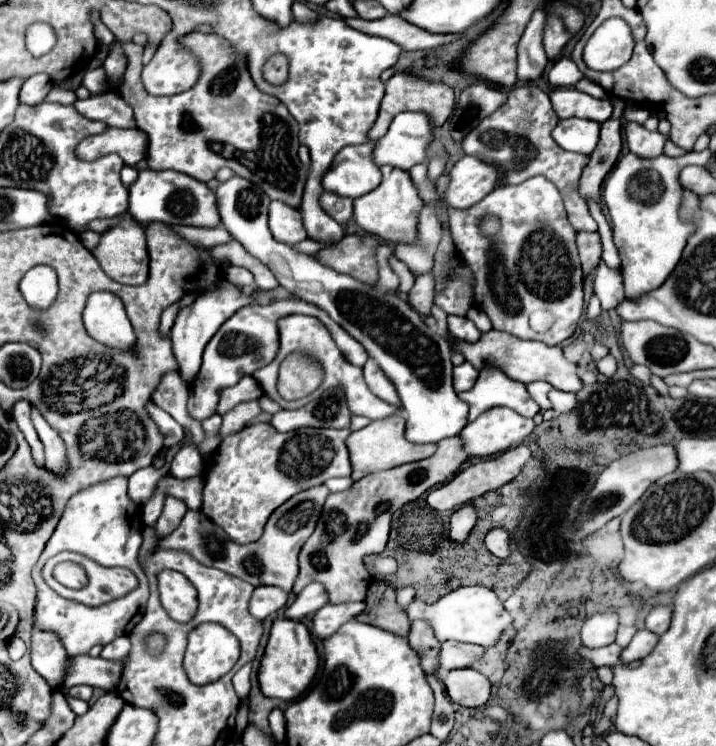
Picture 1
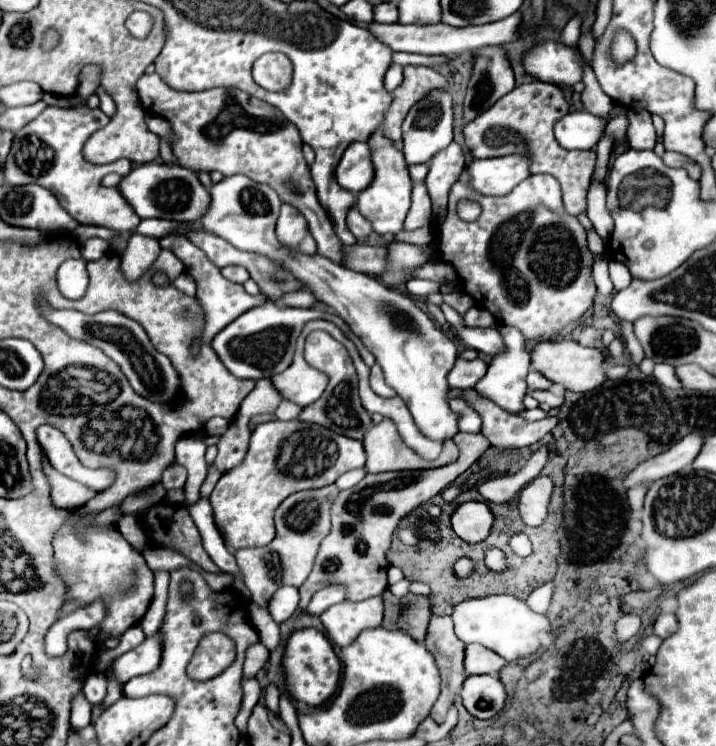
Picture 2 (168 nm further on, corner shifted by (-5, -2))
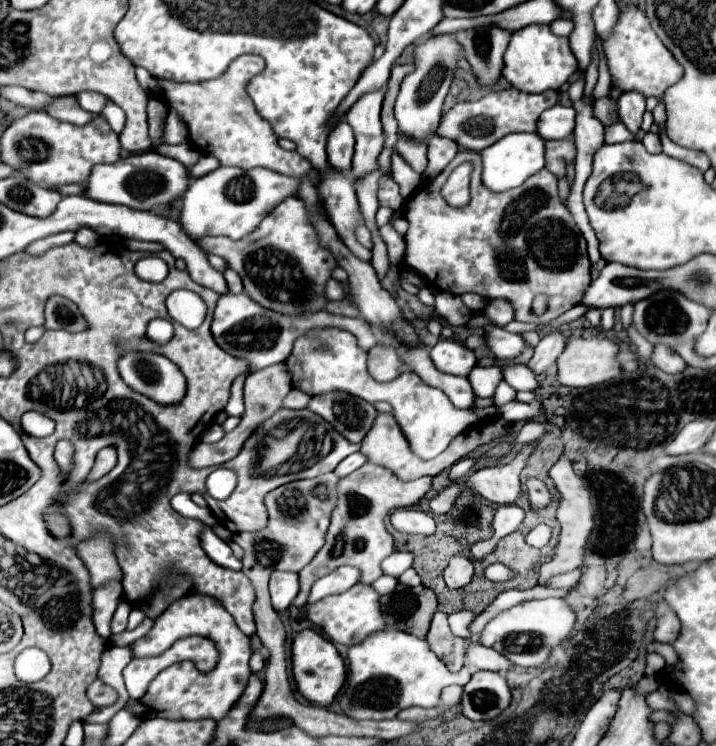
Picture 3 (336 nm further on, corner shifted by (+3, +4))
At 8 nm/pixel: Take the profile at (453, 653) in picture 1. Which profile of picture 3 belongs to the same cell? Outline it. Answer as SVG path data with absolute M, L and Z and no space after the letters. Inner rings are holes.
M472 644L468 646L468 652L466 652L466 664L472 668L472 670L496 670L496 672L508 672L514 664L502 656L500 652L492 650L492 648L486 648L486 646L480 646L480 644Z

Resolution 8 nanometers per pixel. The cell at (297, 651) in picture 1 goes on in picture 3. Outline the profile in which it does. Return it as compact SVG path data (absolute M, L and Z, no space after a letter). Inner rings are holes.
M302 630L300 634L294 636L292 672L294 672L294 680L298 684L300 694L318 706L332 706L334 698L338 696L338 692L342 690L342 686L346 682L346 664L344 664L342 656L338 654L338 650L334 648L332 642L328 642L314 630Z

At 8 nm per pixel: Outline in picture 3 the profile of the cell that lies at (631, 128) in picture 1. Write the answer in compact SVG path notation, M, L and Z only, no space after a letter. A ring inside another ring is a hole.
M624 92L618 100L618 108L620 108L618 112L620 112L620 120L624 122L624 126L636 134L642 124L646 98L640 96L640 92Z

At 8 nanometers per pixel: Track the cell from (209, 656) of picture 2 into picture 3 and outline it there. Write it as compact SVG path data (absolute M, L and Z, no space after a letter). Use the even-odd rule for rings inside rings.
M184 596L176 602L172 602L160 616L154 620L154 628L132 644L134 656L152 656L156 652L162 652L170 648L176 640L186 636L204 636L210 638L216 644L218 650L218 662L212 672L198 672L193 662L184 661L166 668L162 676L156 676L150 684L150 690L140 700L130 700L126 708L136 712L140 718L154 718L152 714L166 714L166 720L202 720L212 718L220 720L228 714L232 704L240 698L240 694L246 688L250 666L248 658L252 654L250 650L250 638L236 628L234 618L210 596Z

